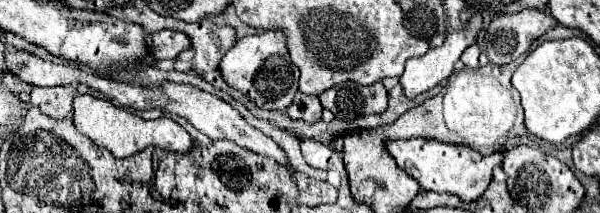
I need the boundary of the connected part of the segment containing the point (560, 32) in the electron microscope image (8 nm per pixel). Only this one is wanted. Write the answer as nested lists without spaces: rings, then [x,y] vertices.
[[[556,26],[556,28],[550,28],[542,40],[550,38],[550,40],[558,40],[558,38],[570,38],[570,36],[584,36],[580,30],[572,30],[572,28],[564,28],[564,26]]]

